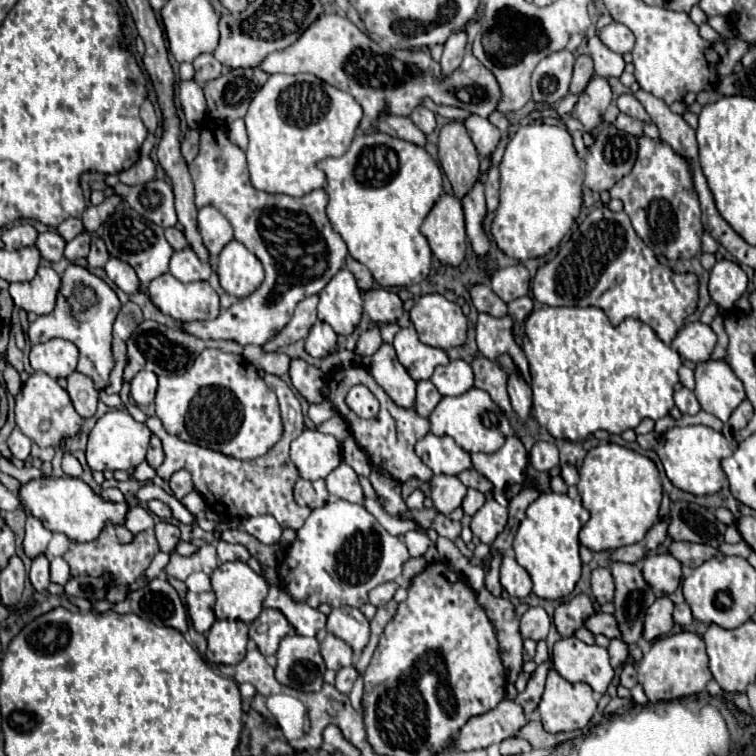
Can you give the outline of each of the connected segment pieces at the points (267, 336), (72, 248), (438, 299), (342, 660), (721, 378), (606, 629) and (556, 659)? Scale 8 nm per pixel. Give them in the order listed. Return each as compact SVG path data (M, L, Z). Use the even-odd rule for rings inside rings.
M201 128L201 150L189 164L189 170L195 184L197 208L209 204L227 216L235 230L235 240L247 246L261 260L265 280L255 292L221 312L219 318L183 324L183 328L201 340L235 340L241 346L263 346L291 320L295 306L303 298L319 294L333 274L345 266L347 246L331 228L325 214L327 192L319 188L301 198L291 198L255 190L249 182L245 152L227 138L223 128ZM291 246L293 252L287 252Z
M87 232L77 234L77 238L73 238L71 242L67 242L67 246L65 246L65 258L71 260L71 262L77 260L77 258L85 258L89 254L89 242L91 242L91 238L89 238Z
M437 292L419 296L409 312L409 318L421 342L429 346L447 350L465 342L467 318L463 316L459 304L449 302Z
M327 634L325 640L321 642L321 656L323 656L327 668L331 668L331 670L351 666L351 662L353 662L351 646L333 634Z
M723 360L701 362L695 368L695 396L701 408L727 424L731 412L743 402L743 382Z
M593 612L591 616L585 618L585 628L589 628L593 634L603 634L607 638L617 636L617 622L611 614L603 612Z
M561 638L553 646L553 668L573 684L589 684L595 694L605 694L613 678L607 648L585 644L577 638Z

